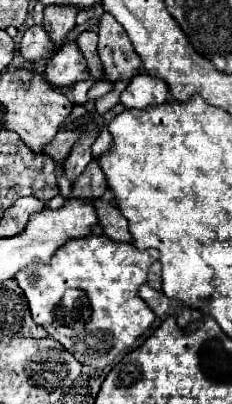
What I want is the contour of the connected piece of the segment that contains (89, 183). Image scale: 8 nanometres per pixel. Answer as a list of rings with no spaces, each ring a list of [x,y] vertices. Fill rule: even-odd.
[[[92,160],[76,182],[72,182],[72,198],[102,198],[106,192],[106,180],[96,160]]]

